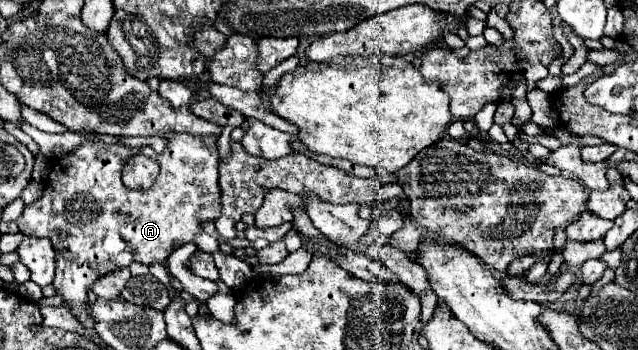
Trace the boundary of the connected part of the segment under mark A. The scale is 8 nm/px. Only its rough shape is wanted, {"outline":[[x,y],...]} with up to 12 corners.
{"outline":[[170,136],[150,190],[130,148],[50,162],[16,220],[56,252],[84,326],[106,272],[170,256],[220,216],[218,138]]}

